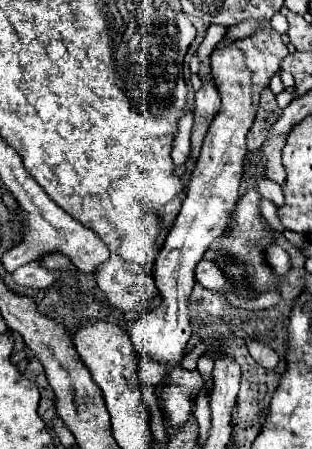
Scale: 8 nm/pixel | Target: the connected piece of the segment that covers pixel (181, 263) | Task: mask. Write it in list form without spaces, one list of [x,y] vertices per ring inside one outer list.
[[[262,30],[250,38],[226,42],[218,52],[212,54],[212,76],[218,86],[222,106],[204,136],[200,156],[188,180],[186,198],[154,264],[154,278],[162,294],[162,306],[148,316],[142,314],[136,321],[128,322],[128,334],[134,342],[135,351],[166,368],[166,376],[160,388],[160,402],[162,412],[172,428],[180,428],[188,422],[194,400],[204,384],[196,370],[182,368],[186,344],[192,334],[188,296],[196,282],[194,270],[212,242],[222,236],[228,214],[240,196],[238,188],[244,174],[244,160],[248,156],[246,134],[254,122],[260,92],[268,88],[272,76],[280,72],[280,64],[286,56],[288,48],[276,30]]]

